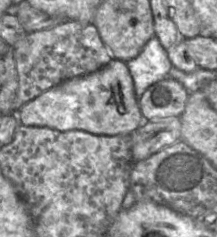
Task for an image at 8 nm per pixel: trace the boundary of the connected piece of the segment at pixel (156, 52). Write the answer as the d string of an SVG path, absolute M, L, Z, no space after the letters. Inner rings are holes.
M152 37L140 54L126 64L133 79L137 100L150 85L167 77L173 67L167 50L156 37Z

